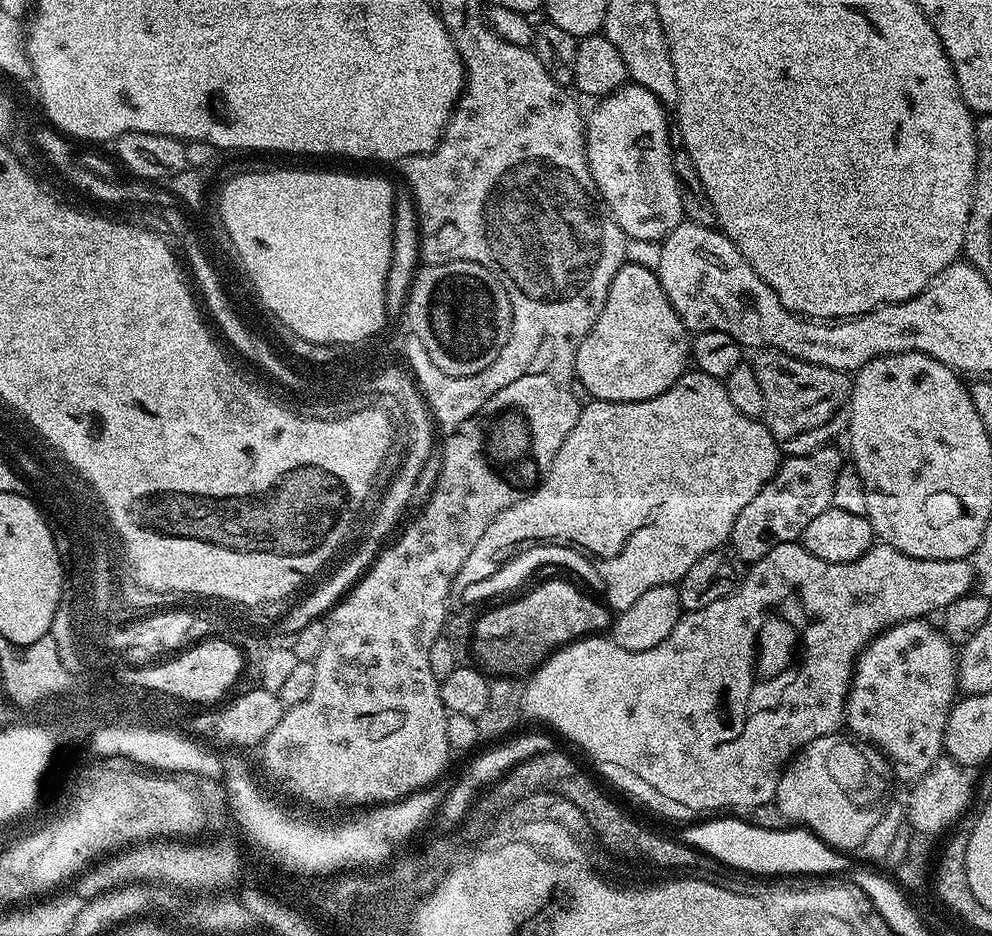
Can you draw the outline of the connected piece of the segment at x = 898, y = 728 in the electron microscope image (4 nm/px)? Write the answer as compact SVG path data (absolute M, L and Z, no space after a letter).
M927 619L907 620L896 624L893 628L886 628L864 647L863 654L856 659L856 670L852 674L852 688L848 692L848 707L846 709L846 728L853 737L859 738L867 743L873 744L888 757L895 775L904 780L919 782L931 772L932 767L942 759L944 752L944 735L948 719L952 713L952 706L958 699L958 652L951 640L944 635L943 631L935 623Z

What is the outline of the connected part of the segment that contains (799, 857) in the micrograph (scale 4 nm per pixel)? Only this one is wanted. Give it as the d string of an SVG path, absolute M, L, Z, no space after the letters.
M708 818L700 824L693 823L692 837L686 844L702 852L717 863L756 874L834 874L848 866L845 853L829 847L820 837L804 828L787 828L782 831L762 830L743 819Z

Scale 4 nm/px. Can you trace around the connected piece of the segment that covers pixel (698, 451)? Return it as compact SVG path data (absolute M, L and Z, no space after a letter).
M685 371L683 376L676 379L674 386L670 386L670 390L666 390L654 398L635 400L634 402L614 402L613 400L593 398L588 405L581 407L578 422L574 422L574 430L570 430L570 434L562 442L554 462L544 474L544 479L514 506L502 510L498 514L498 518L494 518L494 522L490 522L490 526L486 526L486 534L482 534L482 538L478 538L474 550L470 550L470 558L466 558L466 562L462 562L462 570L458 570L456 575L455 587L460 588L465 585L473 585L474 582L485 581L486 578L497 573L499 568L507 563L521 546L557 544L560 547L568 547L580 552L592 564L595 579L597 581L600 579L608 587L607 607L613 613L621 612L628 609L637 598L642 598L642 594L646 594L646 590L654 590L654 586L679 584L680 579L686 574L686 570L690 570L690 566L694 566L694 562L698 562L698 558L702 558L702 554L715 548L725 547L732 539L734 522L738 518L738 514L742 514L743 508L753 500L754 494L758 494L762 490L764 483L772 479L780 466L781 459L781 450L774 442L768 425L764 423L763 419L742 414L742 410L738 410L738 406L734 406L734 402L730 402L723 383L715 380L712 376L707 376L705 372Z

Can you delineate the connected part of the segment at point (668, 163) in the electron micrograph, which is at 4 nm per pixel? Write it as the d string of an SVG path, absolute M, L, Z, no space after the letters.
M631 82L609 93L597 104L600 105L586 116L584 153L588 155L590 174L600 192L600 200L616 225L624 231L625 237L663 241L684 220L678 182L672 165L674 145L668 137L669 113L668 116L664 113L667 112L665 105L654 98L650 90Z

